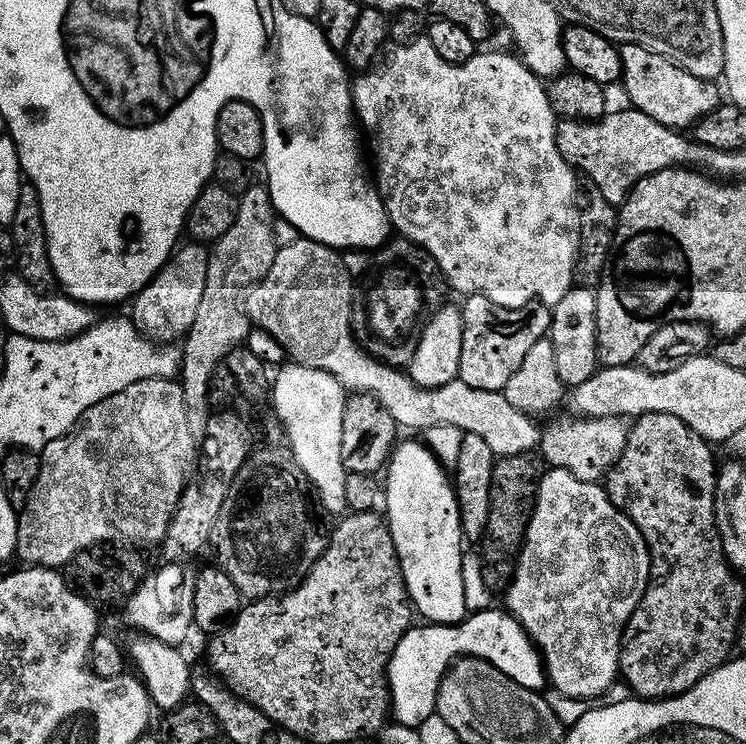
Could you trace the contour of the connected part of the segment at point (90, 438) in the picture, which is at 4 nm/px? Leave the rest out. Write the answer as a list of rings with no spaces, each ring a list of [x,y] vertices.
[[[151,376],[145,380],[134,382],[126,386],[126,390],[118,390],[118,394],[110,394],[110,398],[102,398],[94,406],[90,406],[77,420],[76,425],[66,434],[54,438],[45,448],[39,449],[40,469],[38,478],[28,495],[28,501],[19,509],[16,521],[18,522],[18,538],[16,539],[16,556],[25,565],[39,566],[41,568],[59,569],[67,565],[78,550],[89,548],[95,544],[103,545],[104,540],[121,540],[124,546],[135,546],[137,549],[144,548],[147,544],[159,545],[167,534],[171,518],[175,514],[175,508],[179,506],[180,496],[185,490],[188,476],[188,467],[192,459],[198,456],[198,442],[190,434],[190,425],[186,423],[186,402],[182,402],[182,390],[175,379],[162,376]]]

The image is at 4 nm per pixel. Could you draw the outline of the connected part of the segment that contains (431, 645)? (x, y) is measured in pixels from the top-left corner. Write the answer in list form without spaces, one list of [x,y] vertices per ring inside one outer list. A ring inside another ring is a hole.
[[[489,606],[473,611],[455,626],[451,624],[425,623],[423,627],[413,626],[408,629],[406,634],[402,634],[398,646],[394,646],[392,657],[388,663],[388,699],[390,701],[391,715],[397,724],[416,728],[423,720],[434,715],[438,686],[448,672],[453,660],[457,659],[457,657],[477,656],[480,660],[490,662],[495,668],[502,670],[502,674],[514,678],[514,682],[518,682],[518,686],[526,686],[533,690],[540,690],[545,687],[544,662],[541,660],[535,644],[526,634],[524,627],[507,610],[499,612],[496,606]]]

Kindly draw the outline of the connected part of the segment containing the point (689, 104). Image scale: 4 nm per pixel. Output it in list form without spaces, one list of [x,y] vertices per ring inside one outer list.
[[[621,43],[619,50],[624,71],[622,85],[624,84],[624,92],[628,95],[627,103],[642,110],[642,114],[650,114],[654,122],[662,122],[662,126],[667,128],[688,130],[697,120],[721,105],[722,92],[713,81],[698,78],[662,54],[651,52],[637,44]]]

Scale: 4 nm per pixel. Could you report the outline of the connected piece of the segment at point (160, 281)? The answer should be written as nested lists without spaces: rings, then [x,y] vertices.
[[[200,242],[187,243],[181,243],[155,278],[131,297],[132,320],[140,327],[137,328],[139,335],[150,340],[179,341],[194,322],[194,314],[198,314],[198,302],[202,302],[202,290],[206,290],[209,249]]]

